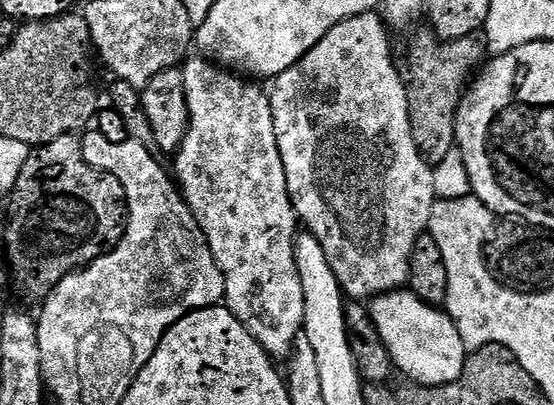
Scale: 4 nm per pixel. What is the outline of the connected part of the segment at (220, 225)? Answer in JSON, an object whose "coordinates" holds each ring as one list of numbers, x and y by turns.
{"coordinates":[[192,56,183,63,184,83,186,84,186,98,188,104,188,131,182,140,180,149,174,155,176,170,174,178,184,196,184,203,194,212,194,220,202,228,206,240,210,244,210,252,214,252,214,260,224,277,224,302,240,323,258,340,258,344,273,359,287,359,291,355,297,338,301,337,304,329,304,313,306,312,306,300,302,292,302,280,298,274,296,263,296,235,298,233,298,219,292,205,292,197,288,195,286,184,286,172,282,164,282,156,278,152,278,140,274,136,274,116,272,115,272,100,267,93,259,90,255,81,247,77,234,74,231,70,223,69,214,62,199,56]]}

